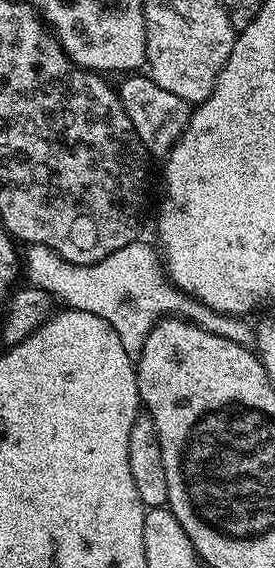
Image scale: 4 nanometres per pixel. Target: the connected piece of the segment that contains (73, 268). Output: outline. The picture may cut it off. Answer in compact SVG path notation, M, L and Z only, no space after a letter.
M144 238L133 240L127 246L107 254L94 264L76 264L67 262L56 254L49 246L42 244L28 245L23 252L23 274L32 287L44 290L65 308L83 310L87 314L95 314L95 318L103 318L111 326L111 330L121 332L125 328L150 327L149 308L153 311L154 321L166 318L187 318L189 323L198 324L204 332L215 334L219 338L227 338L227 342L235 342L239 346L252 349L257 343L257 329L243 316L229 316L225 312L211 310L211 306L201 304L191 296L177 291L168 279L149 280L157 272L159 260L156 255L149 256L149 244Z

